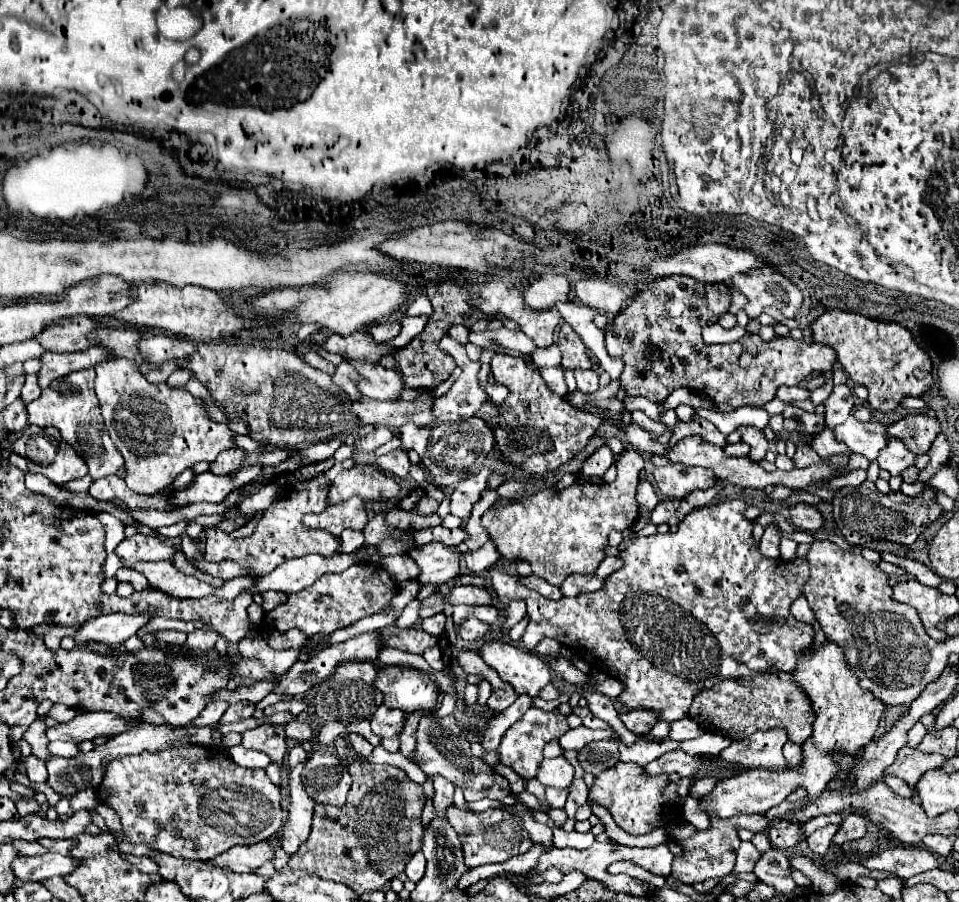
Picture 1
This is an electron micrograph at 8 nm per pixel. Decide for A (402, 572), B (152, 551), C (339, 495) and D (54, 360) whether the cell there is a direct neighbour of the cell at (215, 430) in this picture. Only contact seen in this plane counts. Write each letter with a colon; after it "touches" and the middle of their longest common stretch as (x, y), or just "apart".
A: apart
B: apart
C: apart
D: touches (102, 361)

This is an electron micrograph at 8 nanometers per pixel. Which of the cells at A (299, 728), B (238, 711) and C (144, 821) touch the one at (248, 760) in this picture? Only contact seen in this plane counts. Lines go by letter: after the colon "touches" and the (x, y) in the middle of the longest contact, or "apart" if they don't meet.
A: apart
B: apart
C: touches (241, 765)

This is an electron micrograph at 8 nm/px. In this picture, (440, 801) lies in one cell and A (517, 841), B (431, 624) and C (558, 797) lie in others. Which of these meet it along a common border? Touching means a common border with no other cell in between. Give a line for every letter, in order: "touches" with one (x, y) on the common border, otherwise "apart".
A: touches (446, 810)
B: apart
C: apart

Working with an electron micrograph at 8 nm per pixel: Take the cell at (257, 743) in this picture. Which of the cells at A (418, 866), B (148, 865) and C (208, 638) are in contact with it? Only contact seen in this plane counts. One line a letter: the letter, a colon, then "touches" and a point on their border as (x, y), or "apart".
A: apart
B: apart
C: apart

